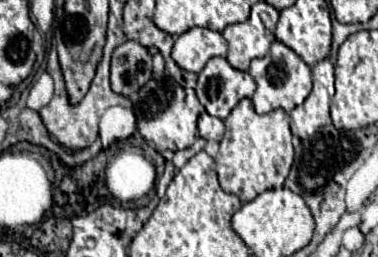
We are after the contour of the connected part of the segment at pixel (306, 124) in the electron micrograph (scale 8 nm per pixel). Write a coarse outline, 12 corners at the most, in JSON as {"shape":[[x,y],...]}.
{"shape":[[328,58],[312,67],[312,93],[290,112],[300,139],[326,125],[335,93]]}

